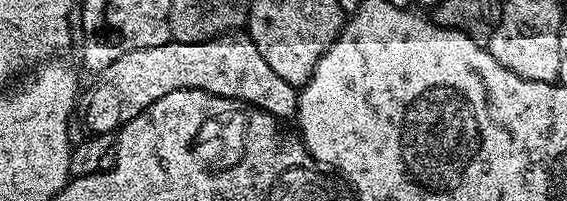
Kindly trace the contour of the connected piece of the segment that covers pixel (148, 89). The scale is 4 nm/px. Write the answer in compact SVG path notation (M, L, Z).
M226 34L194 44L181 44L172 39L163 46L131 50L131 54L115 58L115 62L104 68L96 80L97 85L85 108L85 124L93 134L116 133L122 124L131 122L135 114L147 110L151 102L159 102L163 94L171 94L171 90L180 88L194 88L254 104L281 122L297 114L298 89L267 66L263 54L259 54L259 46L255 46L247 34Z

